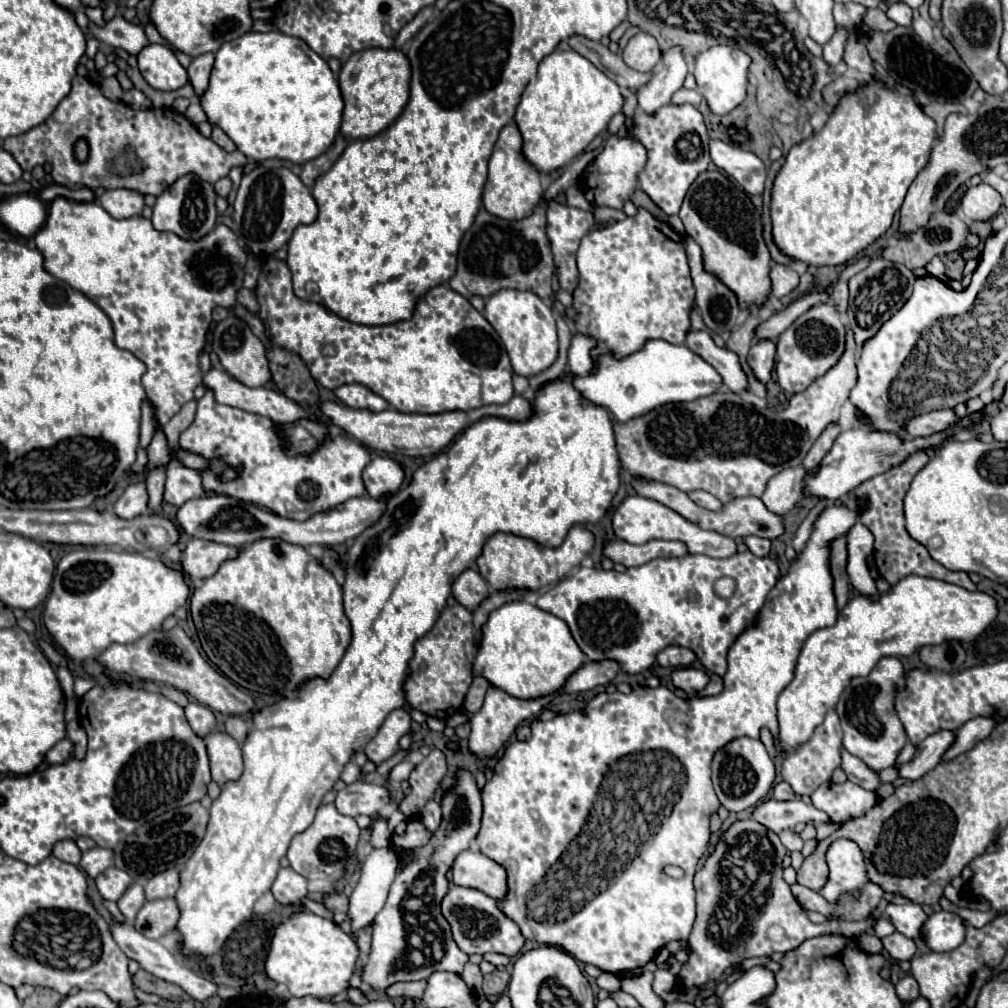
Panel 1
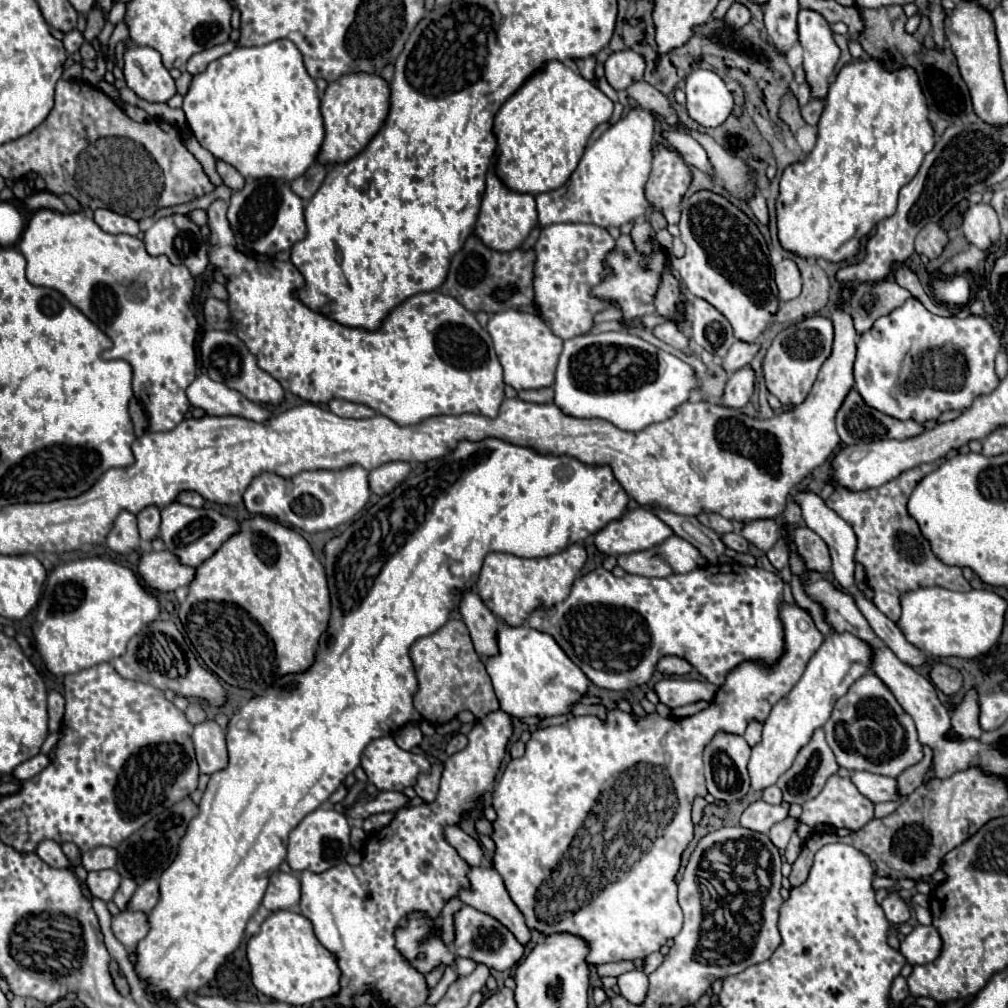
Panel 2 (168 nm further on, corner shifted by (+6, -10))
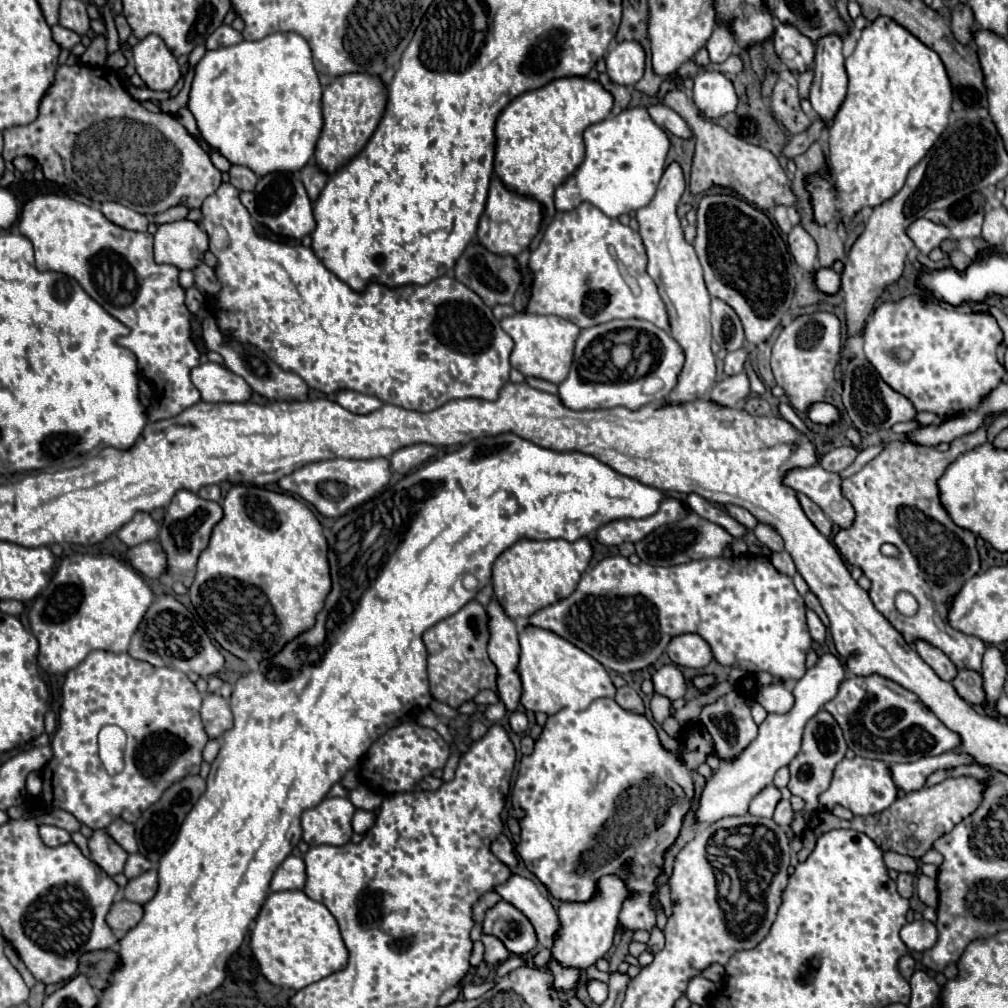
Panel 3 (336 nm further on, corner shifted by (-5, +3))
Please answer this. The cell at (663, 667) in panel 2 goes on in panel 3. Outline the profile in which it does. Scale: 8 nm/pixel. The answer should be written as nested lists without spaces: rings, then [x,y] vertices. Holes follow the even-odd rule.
[[[679,634],[673,636],[669,646],[667,646],[669,658],[685,668],[705,668],[713,660],[713,652],[709,644],[699,636],[699,634]]]

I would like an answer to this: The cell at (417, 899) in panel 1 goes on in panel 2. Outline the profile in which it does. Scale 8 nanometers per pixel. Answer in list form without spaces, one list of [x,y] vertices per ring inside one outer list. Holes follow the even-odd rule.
[[[408,913],[406,925],[398,927],[394,933],[396,949],[422,975],[428,975],[442,965],[456,965],[456,955],[452,947],[448,947],[436,933],[438,925],[440,921],[428,917],[426,913]]]

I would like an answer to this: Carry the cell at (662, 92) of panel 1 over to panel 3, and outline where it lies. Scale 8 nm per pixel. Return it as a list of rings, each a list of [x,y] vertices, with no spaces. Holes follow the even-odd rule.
[[[627,108],[617,116],[611,116],[603,122],[591,124],[585,134],[585,160],[583,164],[573,172],[571,178],[567,178],[557,190],[555,190],[555,208],[557,210],[573,210],[577,208],[581,202],[591,202],[593,206],[597,206],[605,216],[609,218],[617,218],[621,214],[629,214],[635,212],[643,206],[647,206],[651,202],[651,198],[655,196],[657,184],[661,180],[661,174],[665,170],[665,158],[667,158],[667,150],[669,150],[669,140],[667,134],[663,132],[663,128],[659,128],[649,112],[645,108]]]

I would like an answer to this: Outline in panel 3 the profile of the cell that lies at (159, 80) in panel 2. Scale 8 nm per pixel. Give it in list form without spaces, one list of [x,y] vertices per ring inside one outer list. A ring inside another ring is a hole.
[[[149,34],[139,40],[139,44],[132,47],[132,55],[135,56],[137,74],[147,88],[169,92],[179,82],[179,64],[159,36]]]

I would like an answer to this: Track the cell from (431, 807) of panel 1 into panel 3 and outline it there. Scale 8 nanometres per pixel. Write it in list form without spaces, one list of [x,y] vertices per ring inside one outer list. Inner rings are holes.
[[[501,834],[501,836],[491,844],[491,852],[493,852],[501,862],[505,862],[505,864],[511,866],[511,868],[515,868],[515,866],[519,864],[519,858],[517,858],[517,854],[515,854],[515,848],[513,848],[511,840],[509,840],[505,834]]]

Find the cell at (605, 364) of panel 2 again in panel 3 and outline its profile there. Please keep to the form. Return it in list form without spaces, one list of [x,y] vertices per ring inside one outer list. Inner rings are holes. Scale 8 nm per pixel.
[[[613,320],[601,326],[581,330],[575,344],[575,360],[569,376],[559,384],[559,400],[571,410],[593,410],[593,408],[615,408],[625,406],[637,410],[653,400],[665,400],[677,384],[677,376],[683,366],[681,346],[661,328],[647,320]]]

